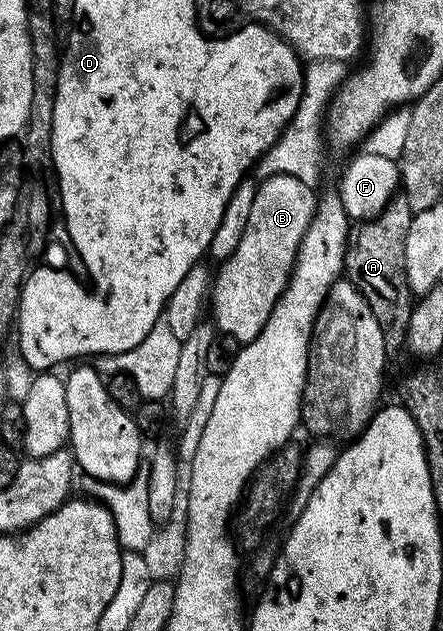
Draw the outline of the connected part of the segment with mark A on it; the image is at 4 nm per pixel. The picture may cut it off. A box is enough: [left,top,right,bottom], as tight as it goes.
[344,196,415,347]

